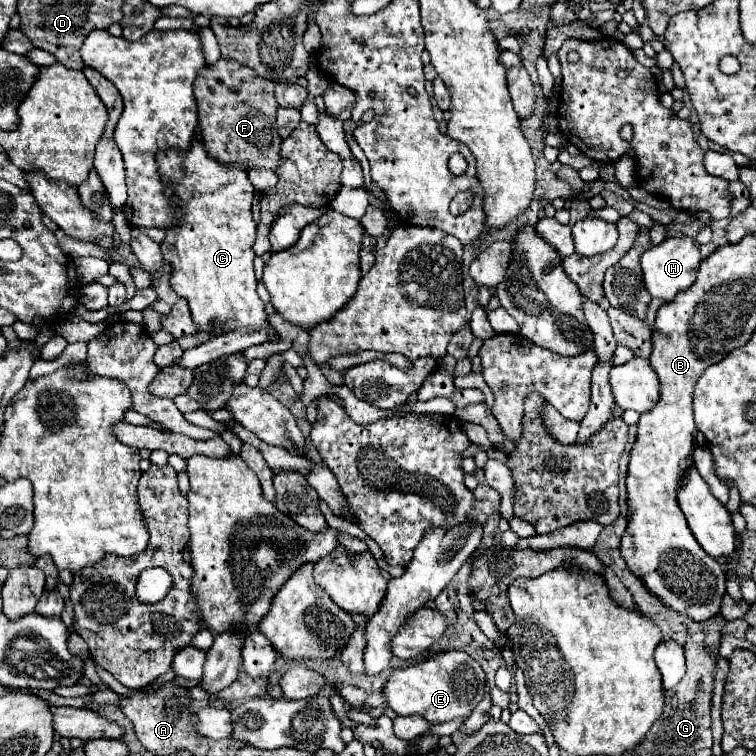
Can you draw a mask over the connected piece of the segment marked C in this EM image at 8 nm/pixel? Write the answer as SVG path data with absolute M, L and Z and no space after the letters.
M194 138L192 148L188 150L166 150L158 152L158 168L162 178L166 180L168 196L178 194L182 212L178 212L178 226L166 232L166 240L162 242L164 260L172 264L170 284L178 292L178 296L188 300L194 324L198 330L208 330L214 336L234 332L240 328L264 328L268 332L268 340L278 340L278 334L268 322L268 314L264 312L264 302L256 294L256 276L254 276L254 238L256 238L256 222L252 220L252 198L254 188L240 168L232 168L232 172L224 172L220 164L208 160L204 156L204 148L200 148L198 138Z

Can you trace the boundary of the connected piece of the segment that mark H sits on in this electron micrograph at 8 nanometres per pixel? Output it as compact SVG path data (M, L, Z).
M670 236L662 244L646 250L640 258L642 262L642 272L644 272L644 284L646 290L652 298L662 298L664 302L674 300L680 292L688 290L698 274L698 264L700 264L700 252L698 246L686 238L686 236Z

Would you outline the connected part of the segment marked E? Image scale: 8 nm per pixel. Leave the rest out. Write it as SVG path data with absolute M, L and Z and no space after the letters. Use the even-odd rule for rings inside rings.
M450 650L414 666L396 668L382 692L388 700L388 706L398 716L418 714L430 724L444 724L454 718L468 718L472 714L474 706L486 694L486 676L472 656Z

